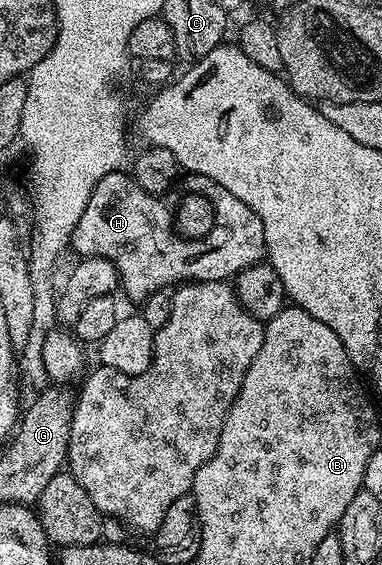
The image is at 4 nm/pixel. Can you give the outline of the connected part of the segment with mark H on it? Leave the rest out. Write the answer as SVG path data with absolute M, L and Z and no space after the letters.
M117 169L108 173L108 177L100 177L100 181L92 189L88 197L88 205L84 205L84 213L80 213L80 221L76 225L70 247L75 251L75 256L89 257L95 255L101 259L112 261L112 265L118 271L118 282L121 294L126 294L134 302L140 305L152 293L166 291L175 285L184 283L220 283L233 280L244 269L263 262L266 259L266 242L264 241L264 225L240 197L232 197L228 189L216 185L203 175L187 174L185 190L190 193L206 195L214 210L214 227L204 238L197 240L183 239L174 230L174 216L172 207L165 202L165 198L148 193L140 189L140 185L134 180L133 174Z

